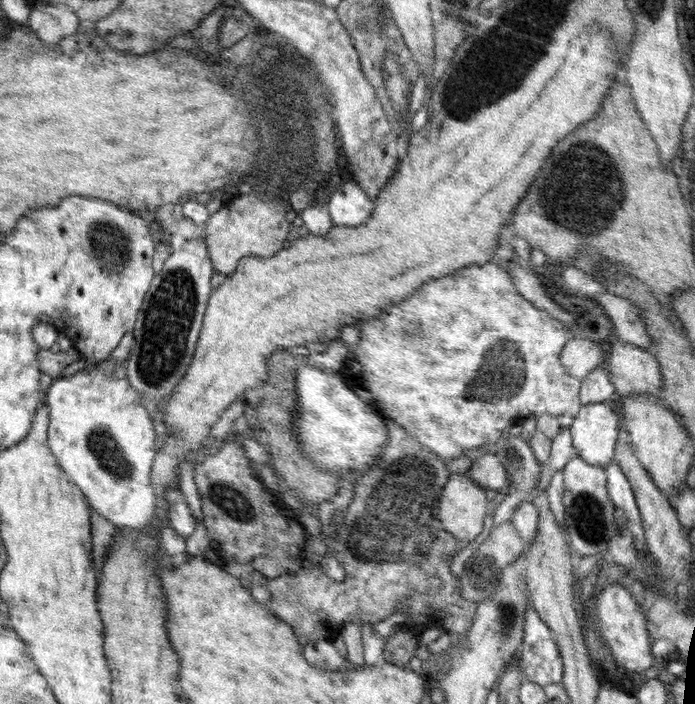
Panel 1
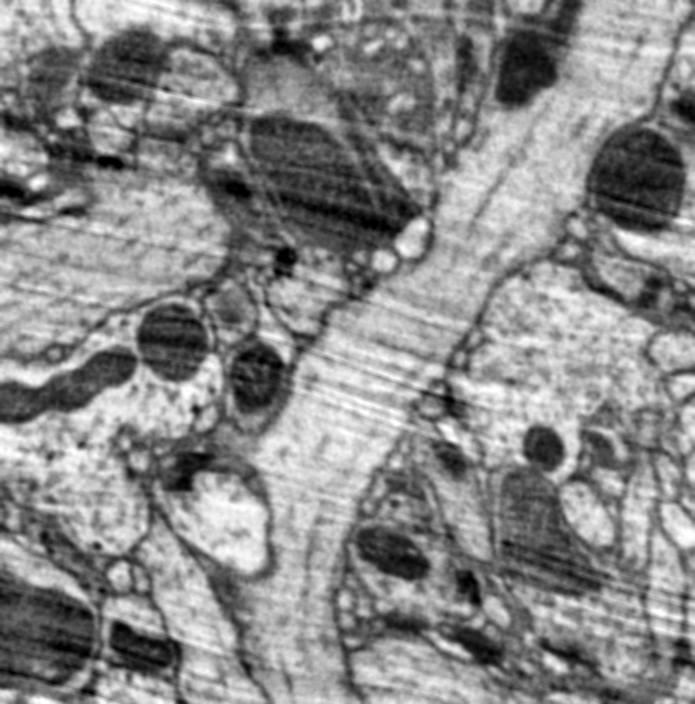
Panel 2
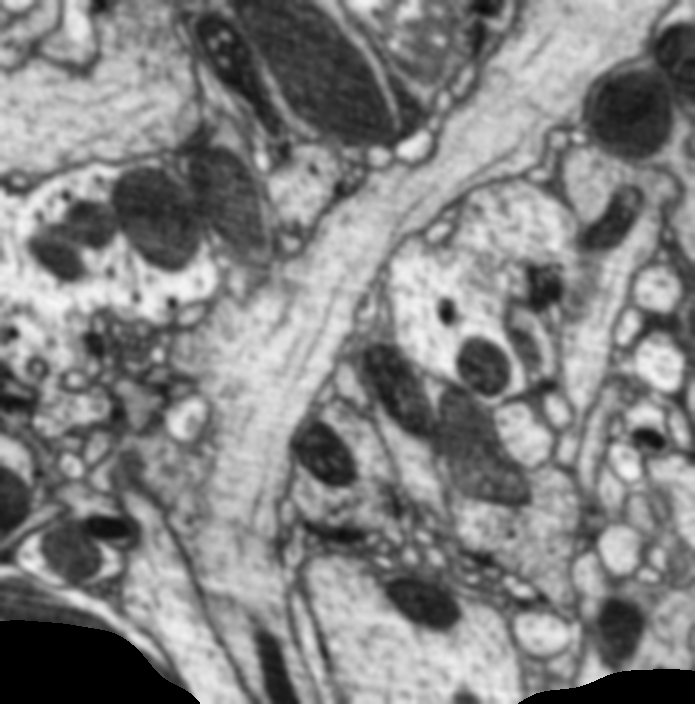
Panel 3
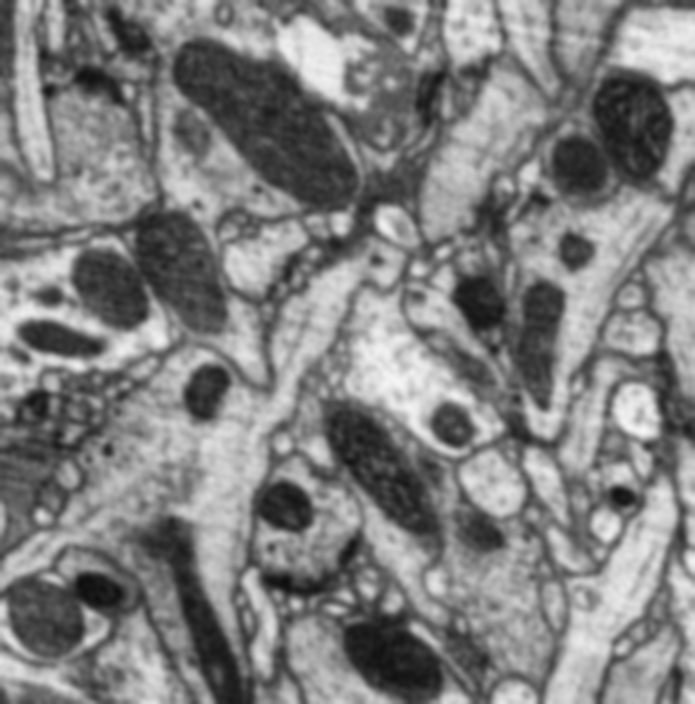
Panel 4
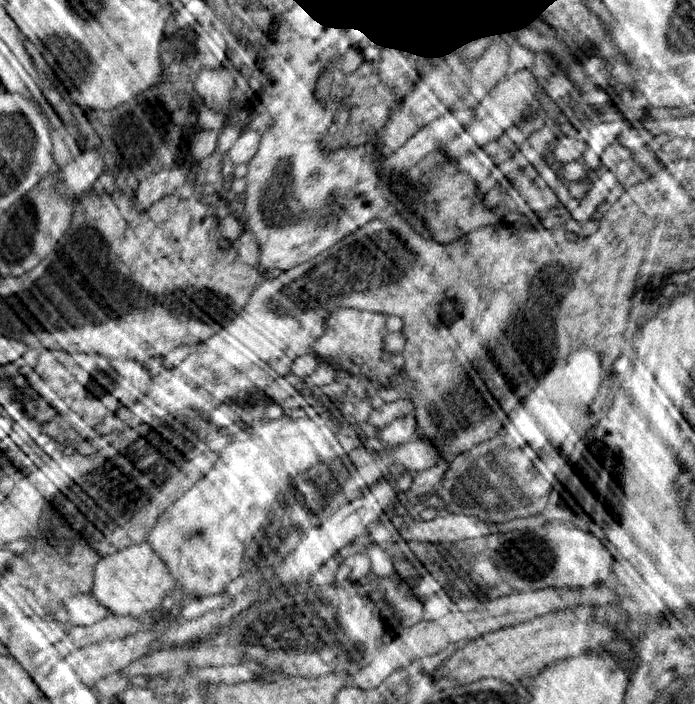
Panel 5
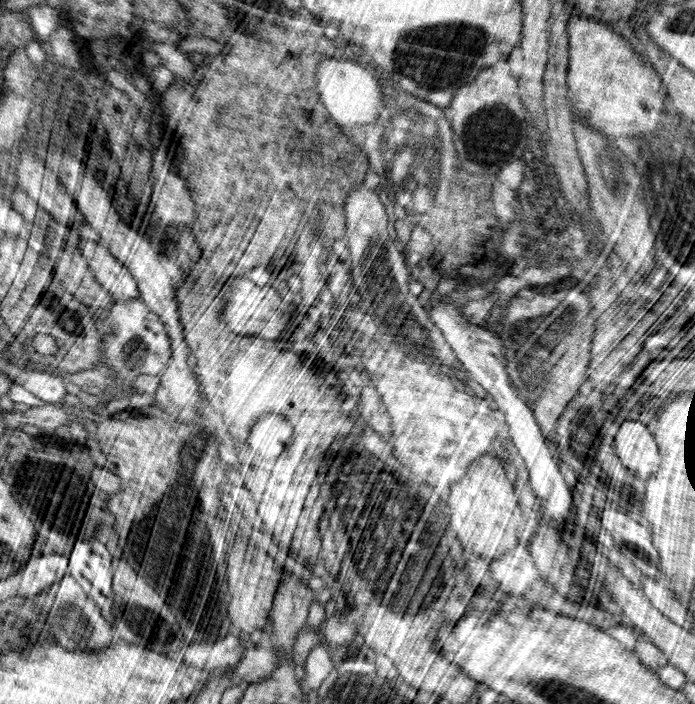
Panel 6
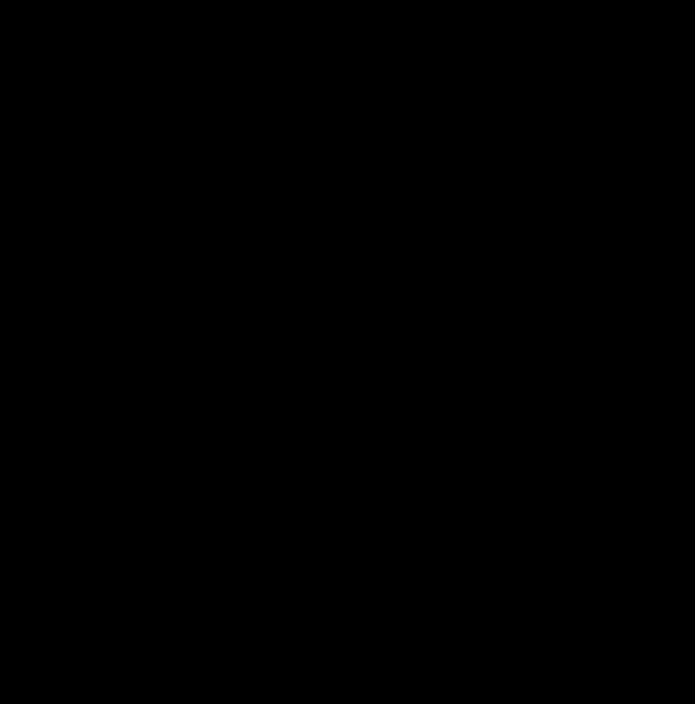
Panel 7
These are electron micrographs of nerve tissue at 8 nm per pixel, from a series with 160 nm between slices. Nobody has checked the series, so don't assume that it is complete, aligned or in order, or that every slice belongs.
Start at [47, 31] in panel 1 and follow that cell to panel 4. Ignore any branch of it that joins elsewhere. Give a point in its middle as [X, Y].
[57, 31]

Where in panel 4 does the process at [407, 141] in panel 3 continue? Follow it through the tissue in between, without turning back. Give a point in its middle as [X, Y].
[390, 220]

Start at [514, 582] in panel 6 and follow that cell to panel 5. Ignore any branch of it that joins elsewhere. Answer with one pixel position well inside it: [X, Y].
[82, 610]

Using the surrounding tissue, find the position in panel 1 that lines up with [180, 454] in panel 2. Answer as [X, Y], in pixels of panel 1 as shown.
[92, 373]

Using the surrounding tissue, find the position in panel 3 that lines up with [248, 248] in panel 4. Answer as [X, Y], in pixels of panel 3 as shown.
[289, 175]

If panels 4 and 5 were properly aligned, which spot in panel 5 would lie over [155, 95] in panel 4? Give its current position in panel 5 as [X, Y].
[527, 236]

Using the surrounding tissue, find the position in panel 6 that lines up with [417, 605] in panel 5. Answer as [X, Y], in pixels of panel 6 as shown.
[541, 246]

